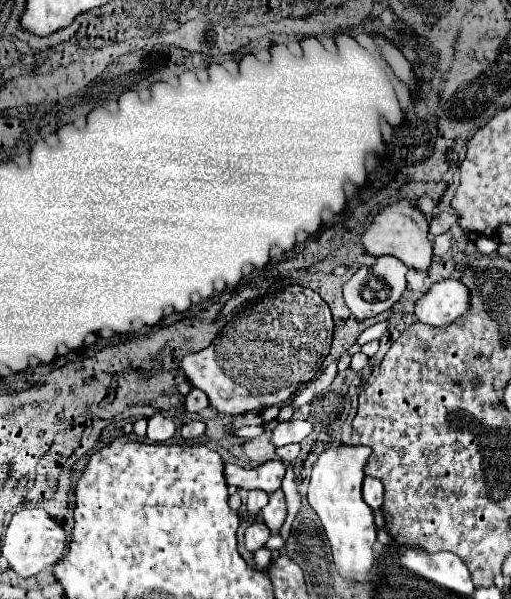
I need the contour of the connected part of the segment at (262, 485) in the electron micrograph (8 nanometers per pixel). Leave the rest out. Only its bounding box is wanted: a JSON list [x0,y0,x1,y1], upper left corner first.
[226,460,286,492]

